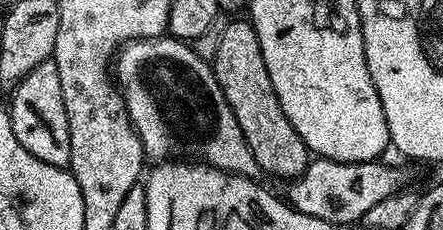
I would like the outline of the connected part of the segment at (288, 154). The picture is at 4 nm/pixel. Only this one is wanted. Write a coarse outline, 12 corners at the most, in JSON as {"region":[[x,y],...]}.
{"region":[[249,20],[212,65],[259,171],[299,178],[312,155]]}

